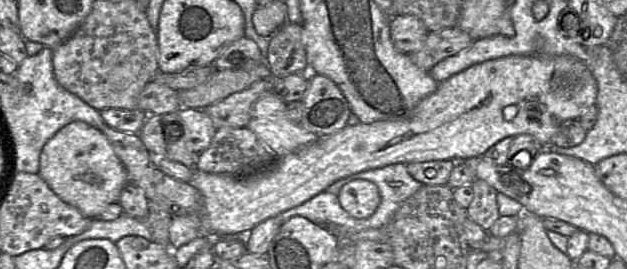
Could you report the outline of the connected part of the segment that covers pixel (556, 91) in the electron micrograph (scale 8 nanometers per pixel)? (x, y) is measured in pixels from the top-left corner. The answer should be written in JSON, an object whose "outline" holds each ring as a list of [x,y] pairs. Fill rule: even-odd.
{"outline":[[[509,55],[500,57],[497,59],[488,60],[482,63],[472,65],[471,67],[463,70],[462,72],[450,77],[449,79],[440,82],[437,90],[424,98],[413,110],[411,116],[404,120],[394,121],[376,121],[373,123],[359,123],[354,126],[346,125],[342,130],[335,134],[327,136],[318,136],[318,138],[296,150],[288,155],[276,158],[272,167],[250,175],[248,177],[232,177],[229,175],[215,174],[193,169],[193,176],[188,182],[190,185],[198,189],[203,198],[204,206],[202,211],[197,215],[185,215],[175,216],[172,218],[169,227],[169,246],[172,250],[178,249],[180,246],[204,235],[214,234],[218,236],[222,235],[247,235],[248,231],[255,227],[262,221],[279,215],[280,213],[297,207],[318,193],[325,191],[330,185],[338,181],[339,179],[349,177],[353,174],[371,170],[375,168],[381,168],[387,165],[396,163],[417,163],[426,161],[440,161],[440,160],[452,160],[452,161],[464,161],[470,158],[482,157],[484,153],[495,143],[506,137],[515,137],[520,134],[530,134],[538,139],[544,147],[551,144],[551,138],[559,128],[559,126],[566,120],[579,119],[579,117],[587,111],[592,105],[596,103],[597,99],[597,82],[587,66],[579,59],[568,56],[517,56]]]}

